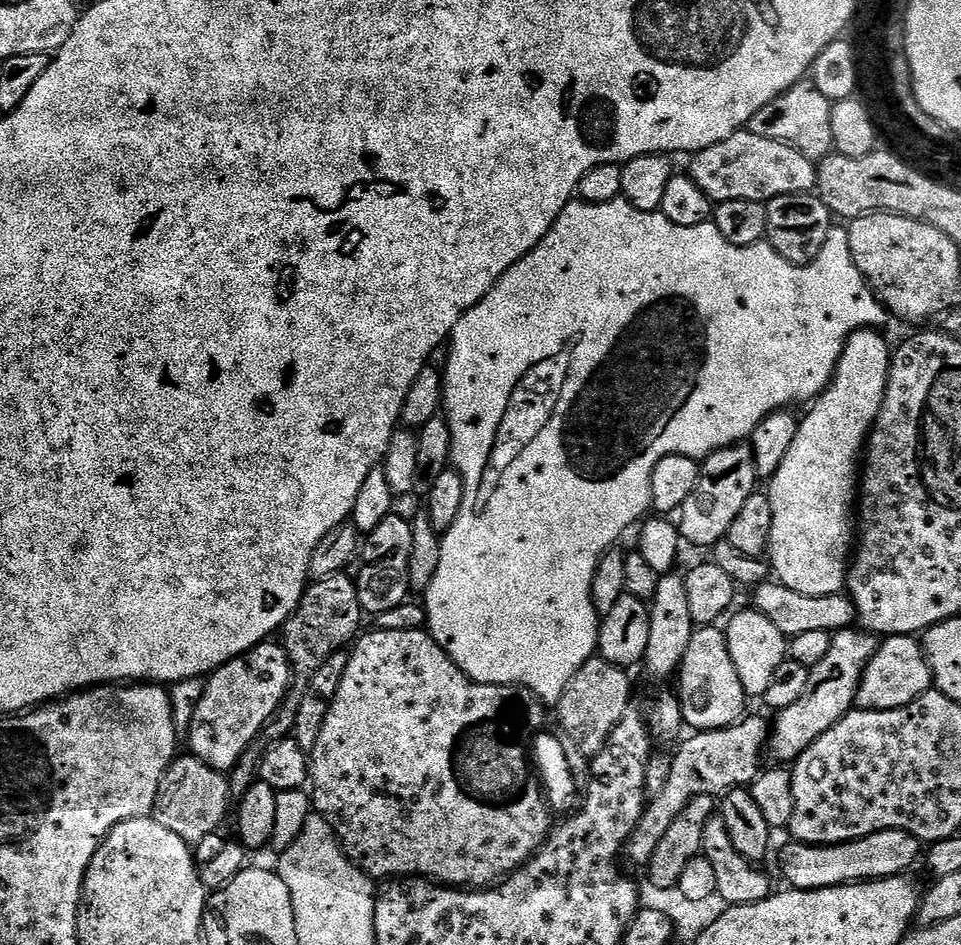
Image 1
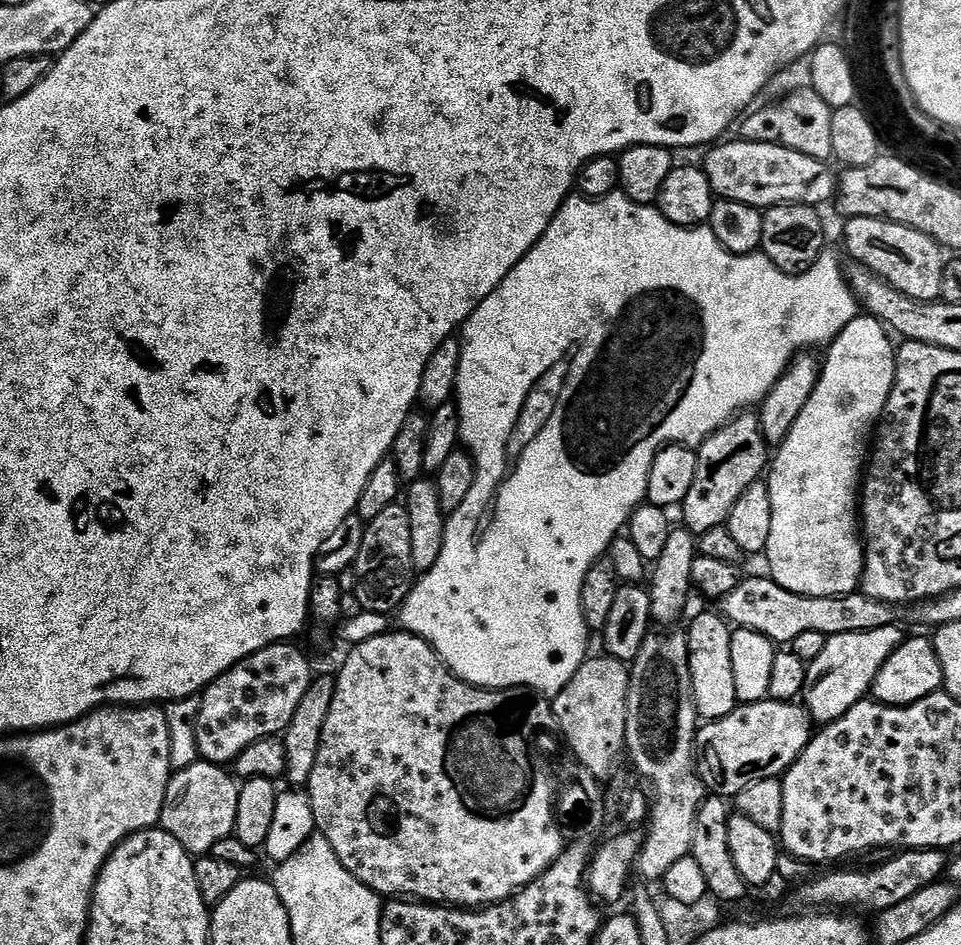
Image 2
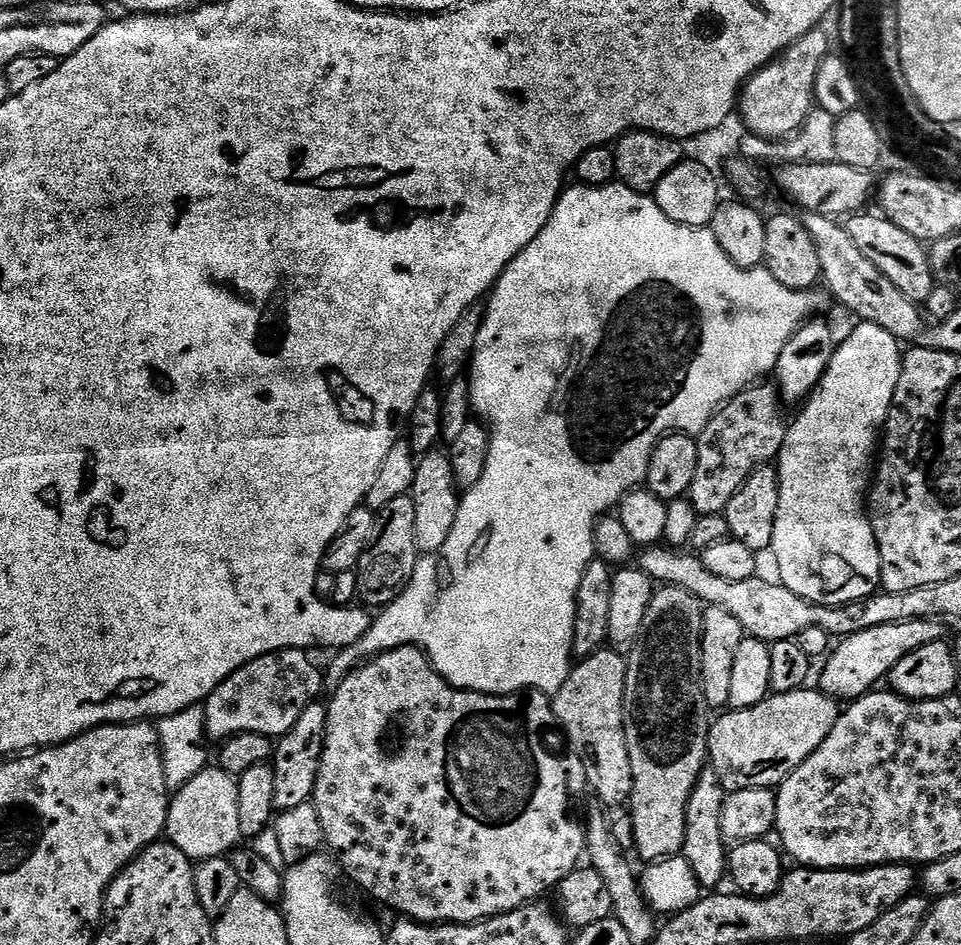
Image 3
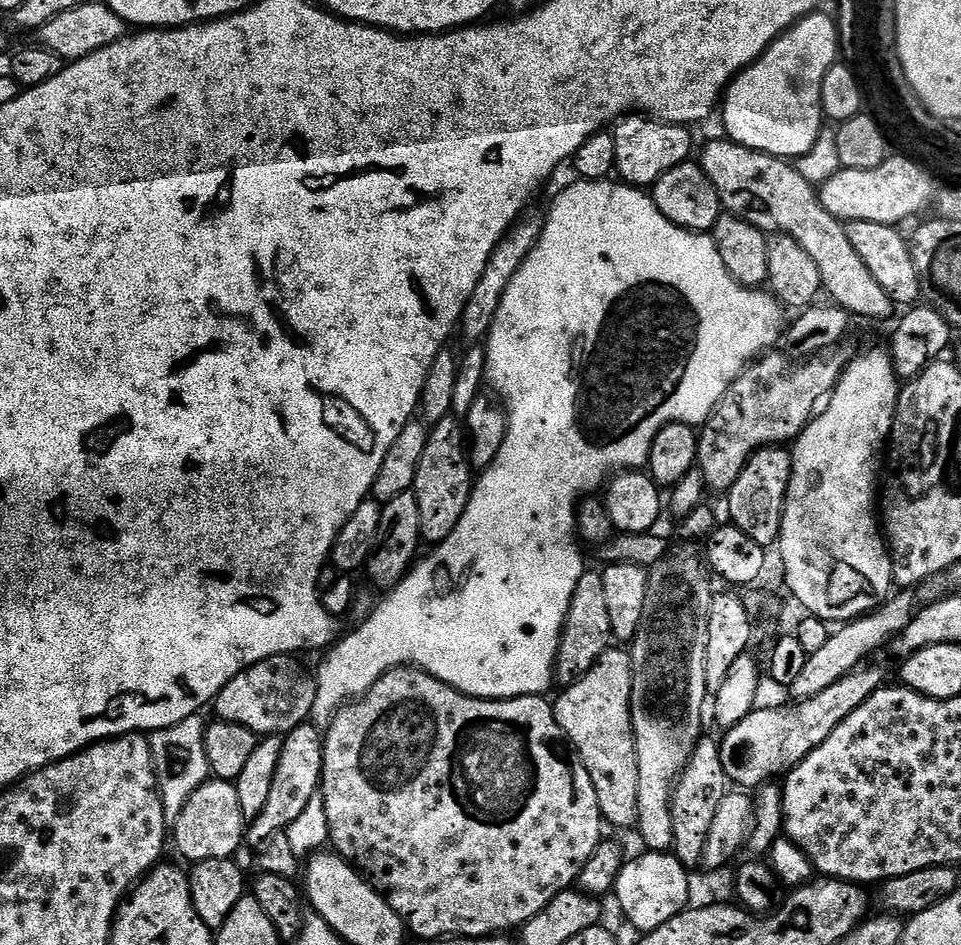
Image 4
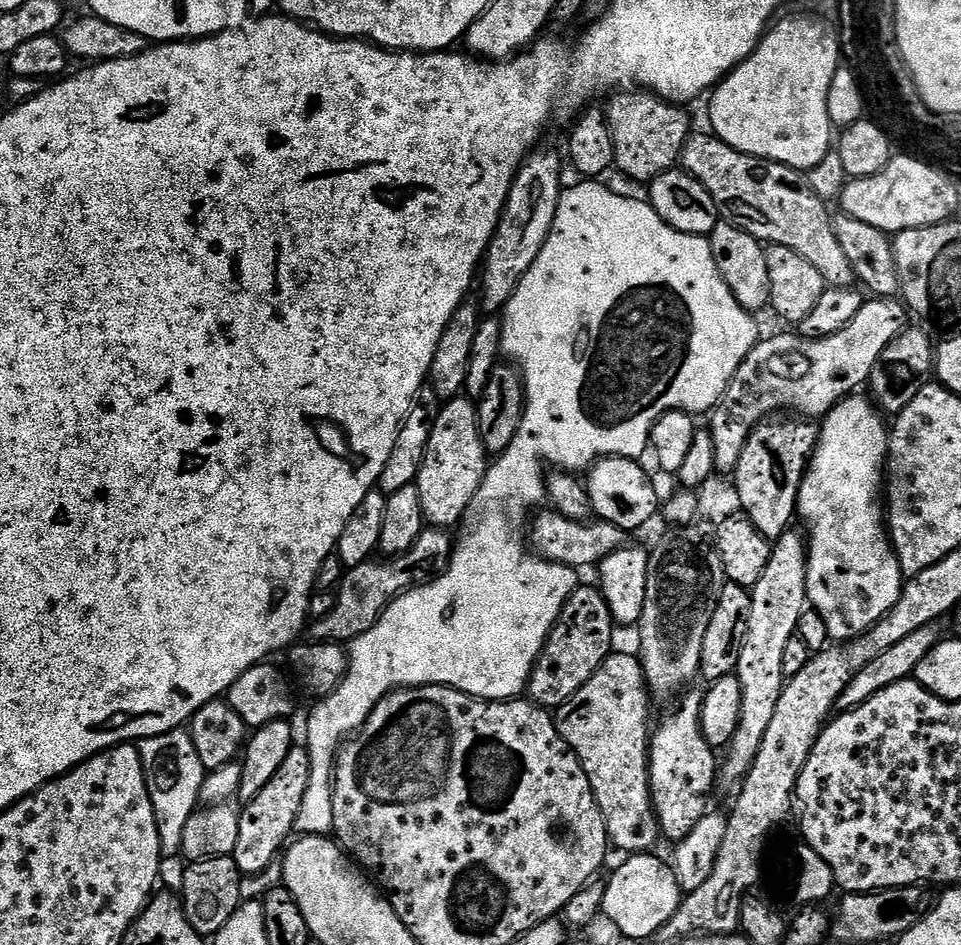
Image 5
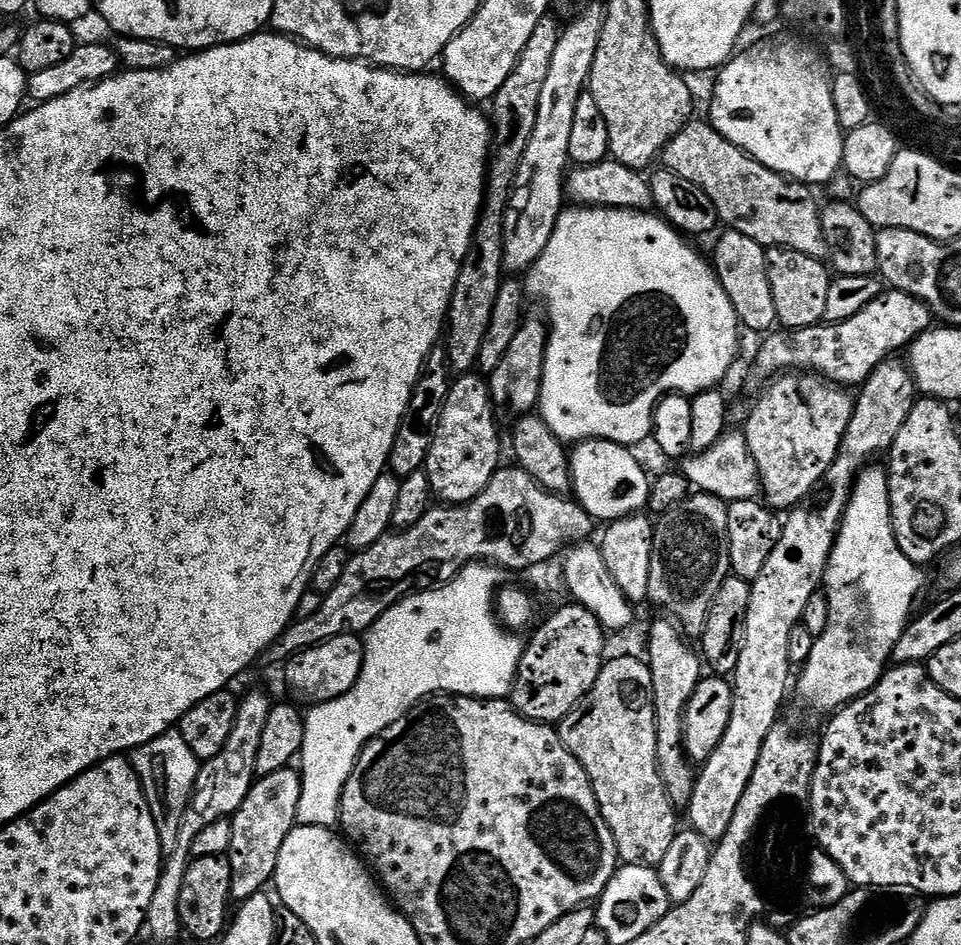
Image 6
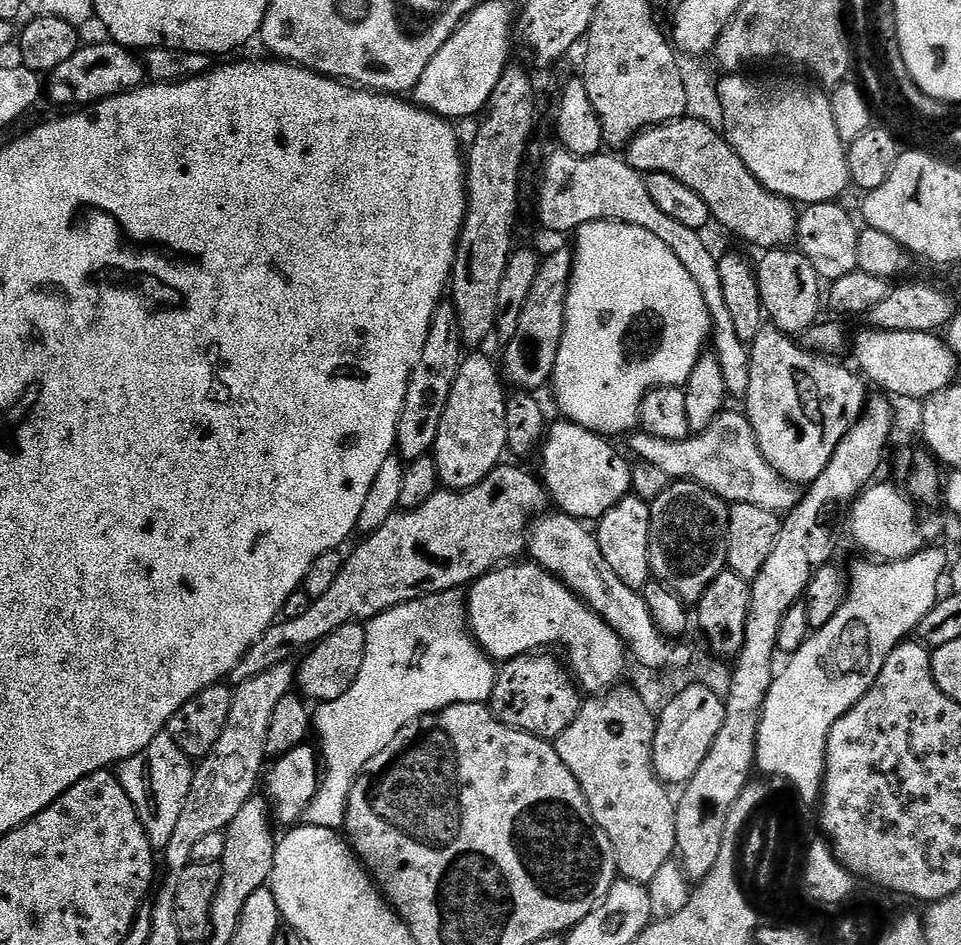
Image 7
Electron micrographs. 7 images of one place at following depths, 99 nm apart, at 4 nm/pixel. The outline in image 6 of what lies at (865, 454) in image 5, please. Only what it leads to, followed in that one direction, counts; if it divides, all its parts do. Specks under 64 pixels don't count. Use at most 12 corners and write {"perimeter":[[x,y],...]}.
{"perimeter":[[865,467],[794,692],[835,713],[880,681],[924,584]]}

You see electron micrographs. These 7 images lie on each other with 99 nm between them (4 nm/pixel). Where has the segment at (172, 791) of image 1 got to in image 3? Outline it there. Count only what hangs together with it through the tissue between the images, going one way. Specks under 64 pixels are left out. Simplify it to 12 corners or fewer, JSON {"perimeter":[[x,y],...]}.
{"perimeter":[[203,768],[168,801],[167,843],[193,862],[241,843],[238,780]]}

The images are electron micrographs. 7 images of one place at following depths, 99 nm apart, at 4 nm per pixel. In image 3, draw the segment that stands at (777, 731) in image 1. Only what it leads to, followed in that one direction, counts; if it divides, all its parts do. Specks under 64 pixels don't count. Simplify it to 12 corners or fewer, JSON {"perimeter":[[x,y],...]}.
{"perimeter":[[939,620],[845,636],[823,661],[819,691],[866,696],[906,658],[944,640]]}

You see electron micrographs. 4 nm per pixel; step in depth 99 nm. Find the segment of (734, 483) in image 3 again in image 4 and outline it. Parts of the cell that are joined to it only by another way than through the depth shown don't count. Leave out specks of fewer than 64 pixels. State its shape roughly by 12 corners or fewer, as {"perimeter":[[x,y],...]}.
{"perimeter":[[768,350],[702,425],[696,462],[727,494],[759,448],[791,445],[832,395],[840,350]]}

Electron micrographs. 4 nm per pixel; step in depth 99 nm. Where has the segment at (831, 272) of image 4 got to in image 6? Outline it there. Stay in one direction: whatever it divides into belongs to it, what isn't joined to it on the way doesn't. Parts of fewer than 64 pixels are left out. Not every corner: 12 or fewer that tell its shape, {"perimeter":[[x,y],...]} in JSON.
{"perimeter":[[693,119],[662,164],[706,190],[719,223],[825,259],[809,185]]}

